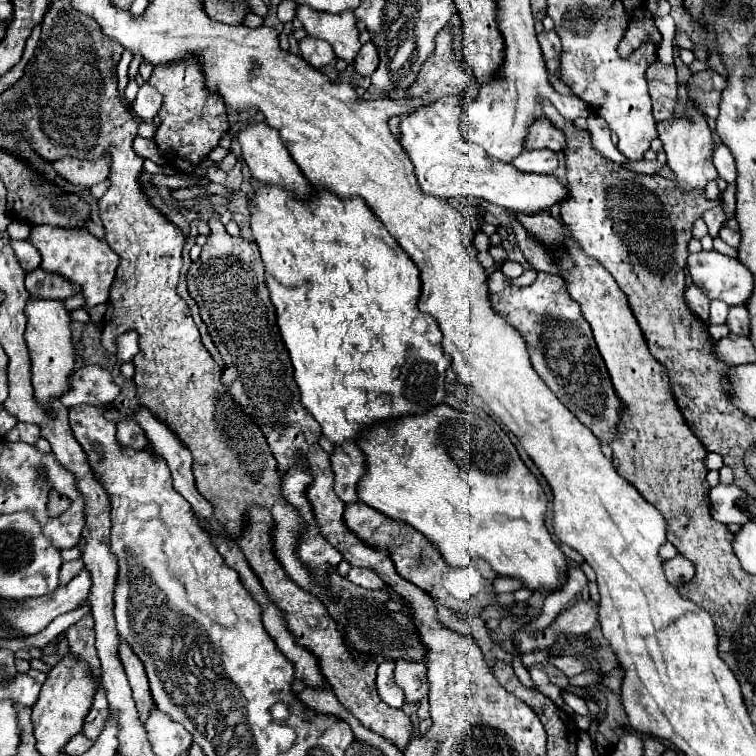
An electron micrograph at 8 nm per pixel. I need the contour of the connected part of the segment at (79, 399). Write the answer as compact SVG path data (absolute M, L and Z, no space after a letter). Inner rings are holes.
M85 365L71 375L71 391L61 397L65 407L75 405L107 405L119 395L119 387L113 383L111 373L99 365Z

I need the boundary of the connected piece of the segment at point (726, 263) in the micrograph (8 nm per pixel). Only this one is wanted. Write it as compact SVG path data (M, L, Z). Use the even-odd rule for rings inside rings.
M701 251L691 253L687 259L687 269L695 285L709 297L709 299L721 299L729 306L743 305L753 289L753 275L747 267L743 267L737 259L721 255L717 251Z

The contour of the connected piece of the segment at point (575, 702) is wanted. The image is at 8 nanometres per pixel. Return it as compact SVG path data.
M563 693L563 699L565 699L565 703L567 703L575 713L579 713L579 715L583 715L583 717L589 717L589 719L595 719L595 715L587 709L587 703L585 703L581 697L577 697L577 695L573 695L573 693Z

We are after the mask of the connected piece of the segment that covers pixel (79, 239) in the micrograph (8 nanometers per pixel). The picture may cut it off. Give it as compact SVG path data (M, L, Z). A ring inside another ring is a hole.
M37 225L37 227L33 227L29 241L43 255L41 267L45 271L59 273L65 279L71 279L73 283L79 283L83 287L81 295L87 301L85 309L91 309L93 305L105 303L109 299L109 289L115 279L119 255L107 245L105 239L97 239L87 229L59 229L59 227L51 227L51 225Z

